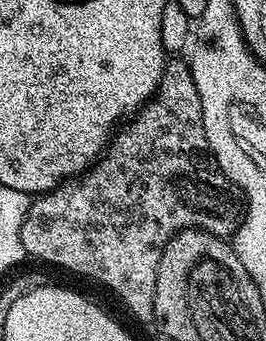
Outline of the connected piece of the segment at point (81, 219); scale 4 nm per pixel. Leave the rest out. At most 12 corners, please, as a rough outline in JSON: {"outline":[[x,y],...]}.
{"outline":[[189,65],[85,174],[37,195],[27,256],[154,322],[182,230],[229,239],[239,191]]}

